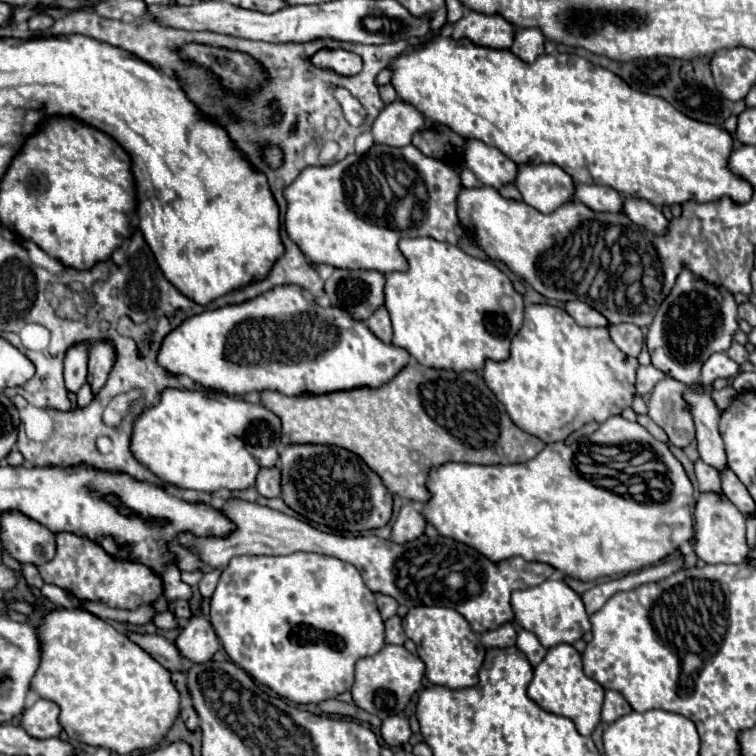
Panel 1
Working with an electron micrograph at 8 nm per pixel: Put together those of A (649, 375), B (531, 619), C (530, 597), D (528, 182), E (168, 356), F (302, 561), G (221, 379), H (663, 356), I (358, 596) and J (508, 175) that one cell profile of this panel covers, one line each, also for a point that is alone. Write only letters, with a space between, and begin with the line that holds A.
A
B C
D
E G
F I
H
J

